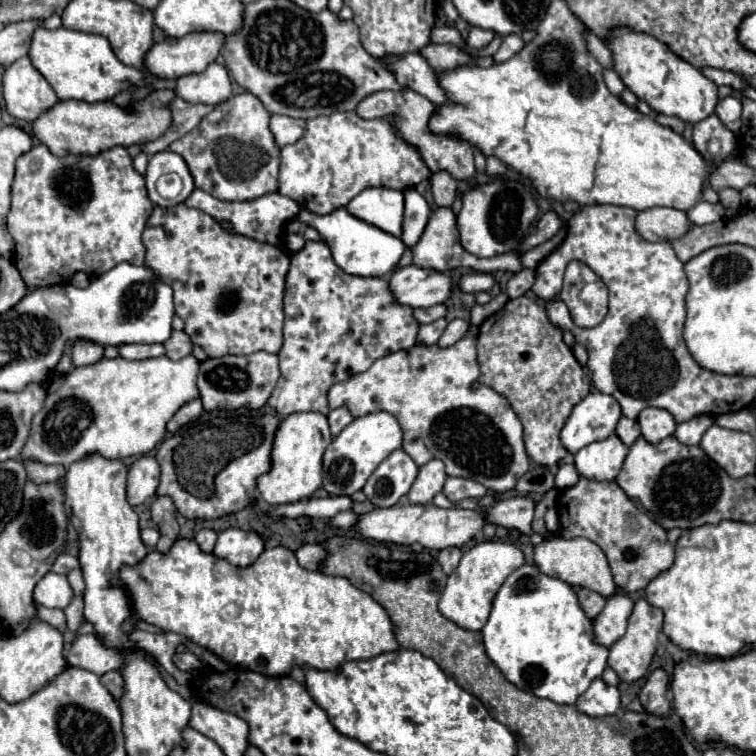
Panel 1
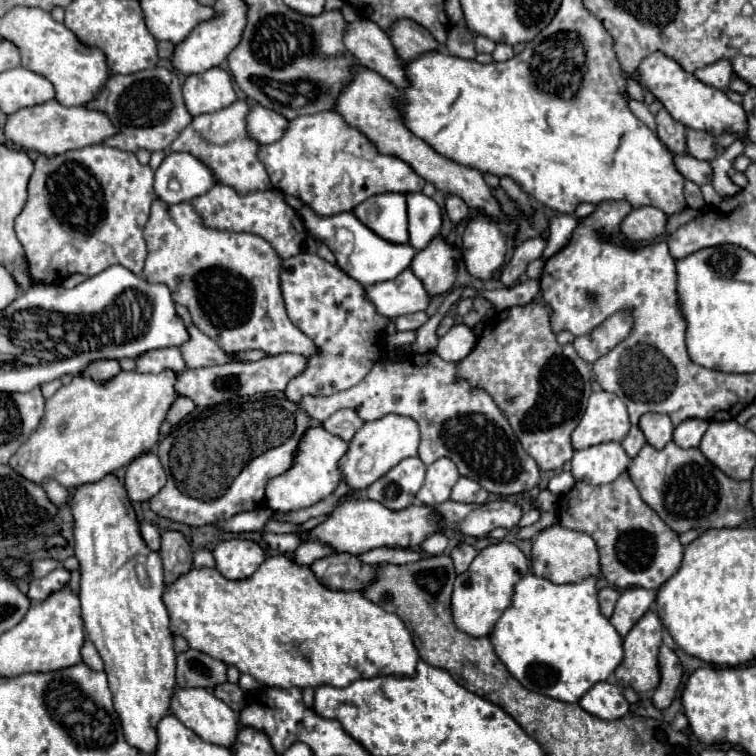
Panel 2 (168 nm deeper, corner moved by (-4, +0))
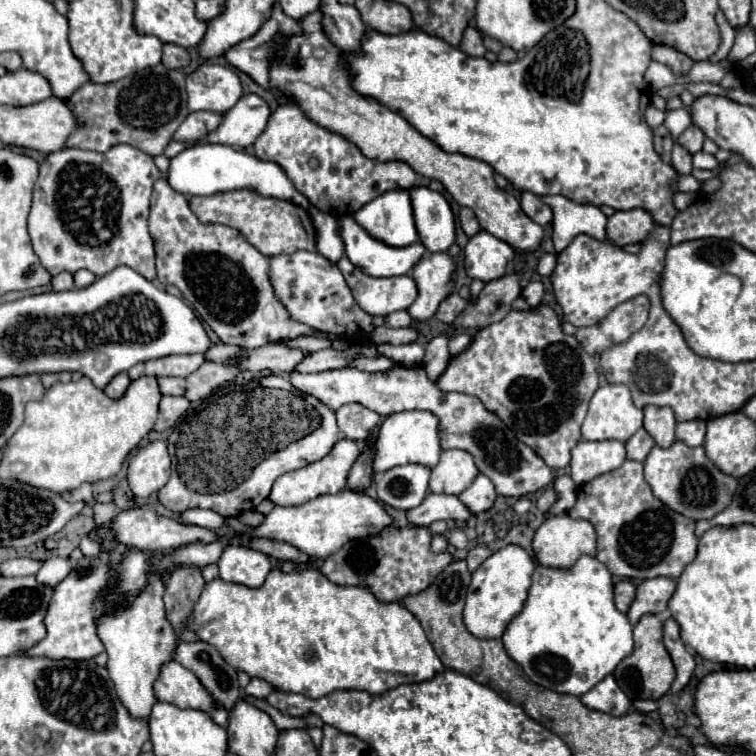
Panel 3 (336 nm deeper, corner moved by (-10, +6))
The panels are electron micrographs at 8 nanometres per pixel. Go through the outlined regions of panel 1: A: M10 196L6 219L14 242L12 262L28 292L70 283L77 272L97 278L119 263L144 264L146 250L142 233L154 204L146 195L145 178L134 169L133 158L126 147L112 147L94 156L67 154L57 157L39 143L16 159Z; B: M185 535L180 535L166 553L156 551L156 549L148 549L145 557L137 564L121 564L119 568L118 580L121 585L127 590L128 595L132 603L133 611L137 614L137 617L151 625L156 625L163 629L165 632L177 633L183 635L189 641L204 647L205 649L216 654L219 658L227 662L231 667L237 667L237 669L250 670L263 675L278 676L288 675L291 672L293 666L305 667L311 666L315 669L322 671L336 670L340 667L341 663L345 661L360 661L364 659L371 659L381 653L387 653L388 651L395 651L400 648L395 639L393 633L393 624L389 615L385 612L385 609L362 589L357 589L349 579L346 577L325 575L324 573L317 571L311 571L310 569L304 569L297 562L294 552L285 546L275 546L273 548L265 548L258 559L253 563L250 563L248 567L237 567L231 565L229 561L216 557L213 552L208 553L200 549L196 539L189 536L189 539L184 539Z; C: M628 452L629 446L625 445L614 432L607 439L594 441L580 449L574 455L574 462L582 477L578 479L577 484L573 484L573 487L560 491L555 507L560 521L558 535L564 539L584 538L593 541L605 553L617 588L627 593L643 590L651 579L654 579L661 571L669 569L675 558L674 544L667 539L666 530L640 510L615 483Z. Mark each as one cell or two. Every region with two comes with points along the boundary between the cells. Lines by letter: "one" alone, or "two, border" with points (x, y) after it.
A: one
B: one
C: two, border (582, 477), (586, 476), (597, 480), (614, 480)

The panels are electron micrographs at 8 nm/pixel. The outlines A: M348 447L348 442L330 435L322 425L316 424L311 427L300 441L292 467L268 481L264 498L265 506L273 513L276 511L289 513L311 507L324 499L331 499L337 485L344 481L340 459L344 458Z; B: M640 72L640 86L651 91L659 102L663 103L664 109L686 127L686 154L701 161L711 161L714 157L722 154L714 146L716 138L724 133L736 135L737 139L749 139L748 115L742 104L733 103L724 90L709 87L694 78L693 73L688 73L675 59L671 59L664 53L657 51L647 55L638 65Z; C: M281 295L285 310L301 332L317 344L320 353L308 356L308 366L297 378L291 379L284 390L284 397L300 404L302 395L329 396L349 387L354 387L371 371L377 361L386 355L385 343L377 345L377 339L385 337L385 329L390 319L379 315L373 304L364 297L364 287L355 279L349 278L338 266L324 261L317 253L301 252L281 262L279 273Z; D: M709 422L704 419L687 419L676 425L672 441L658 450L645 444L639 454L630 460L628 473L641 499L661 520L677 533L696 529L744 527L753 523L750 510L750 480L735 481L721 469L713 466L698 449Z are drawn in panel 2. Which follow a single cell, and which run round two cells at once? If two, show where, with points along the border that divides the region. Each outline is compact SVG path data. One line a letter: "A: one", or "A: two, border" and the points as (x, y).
A: one
B: two, border (686, 128), (705, 130), (715, 138)
C: one
D: two, border (672, 441), (681, 447), (697, 448)

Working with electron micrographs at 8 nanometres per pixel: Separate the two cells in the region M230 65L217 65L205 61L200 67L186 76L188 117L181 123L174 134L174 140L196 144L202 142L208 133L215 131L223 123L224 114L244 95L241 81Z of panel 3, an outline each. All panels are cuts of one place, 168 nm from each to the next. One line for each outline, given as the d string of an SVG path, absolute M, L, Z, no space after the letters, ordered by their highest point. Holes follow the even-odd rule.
M205 61L186 76L188 110L227 113L244 95L239 79L232 66Z
M195 111L190 112L188 117L181 123L174 134L174 140L196 144L202 142L208 133L215 131L223 123L224 114Z

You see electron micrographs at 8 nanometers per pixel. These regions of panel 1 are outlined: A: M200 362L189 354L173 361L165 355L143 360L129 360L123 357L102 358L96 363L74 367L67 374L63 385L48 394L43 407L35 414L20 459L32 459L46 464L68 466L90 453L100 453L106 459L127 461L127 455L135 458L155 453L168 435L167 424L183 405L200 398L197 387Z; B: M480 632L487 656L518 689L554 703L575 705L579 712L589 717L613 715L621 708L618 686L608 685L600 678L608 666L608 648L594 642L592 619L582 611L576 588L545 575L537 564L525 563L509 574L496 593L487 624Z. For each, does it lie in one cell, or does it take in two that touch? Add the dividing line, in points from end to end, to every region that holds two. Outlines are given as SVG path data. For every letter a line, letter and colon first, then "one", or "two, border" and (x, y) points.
A: one
B: two, border (599, 678), (596, 678), (586, 688), (575, 701), (575, 704)

